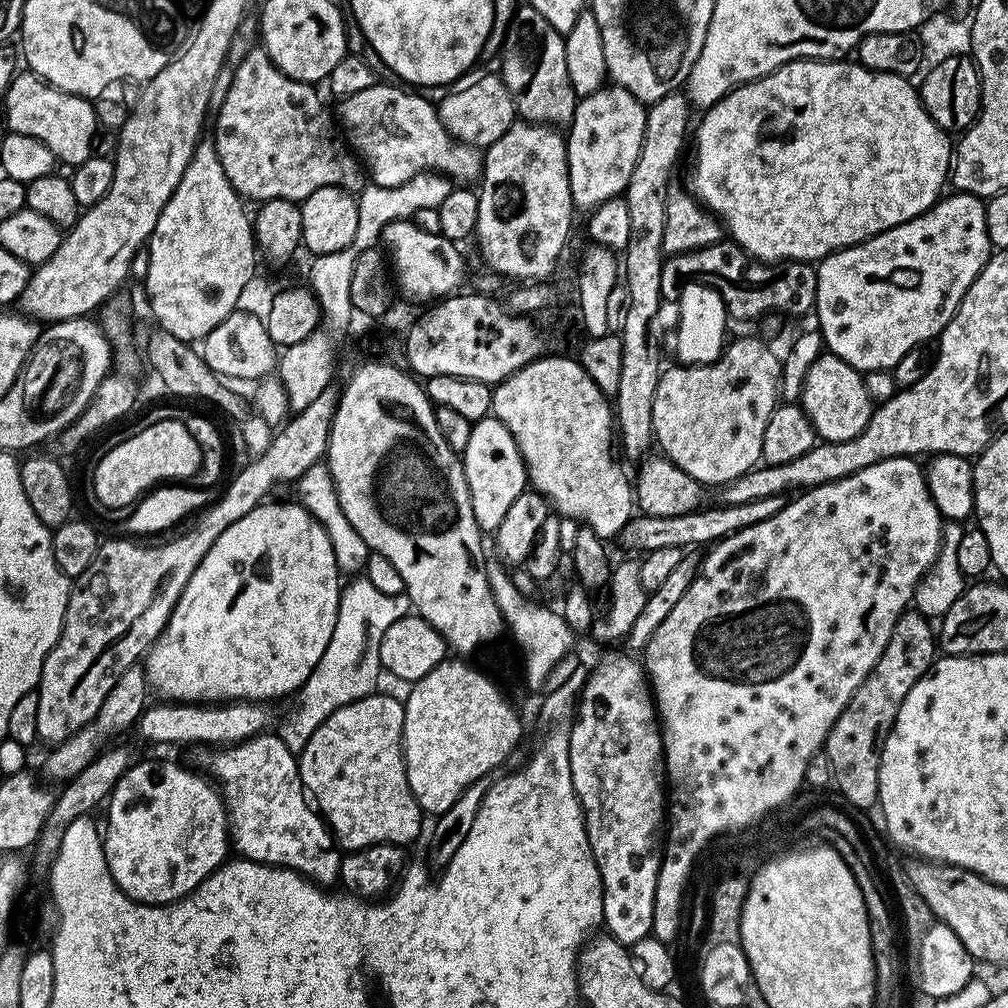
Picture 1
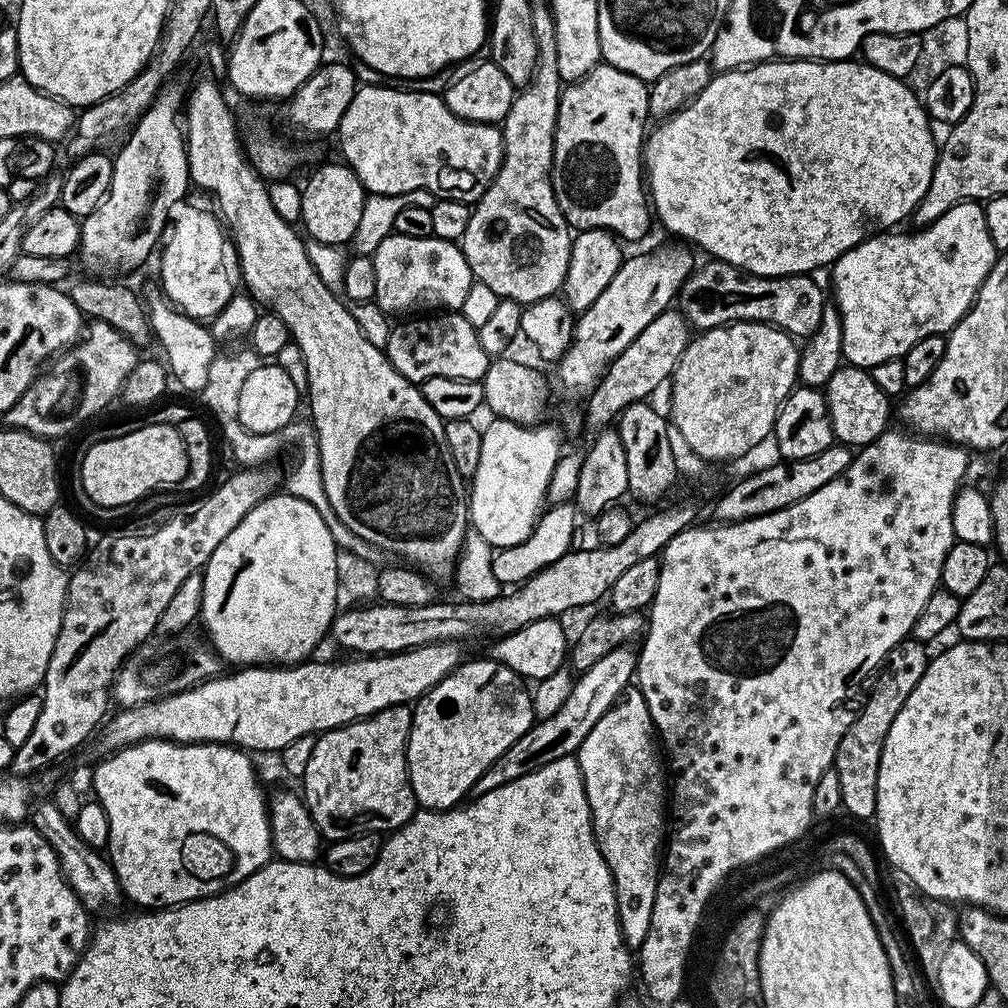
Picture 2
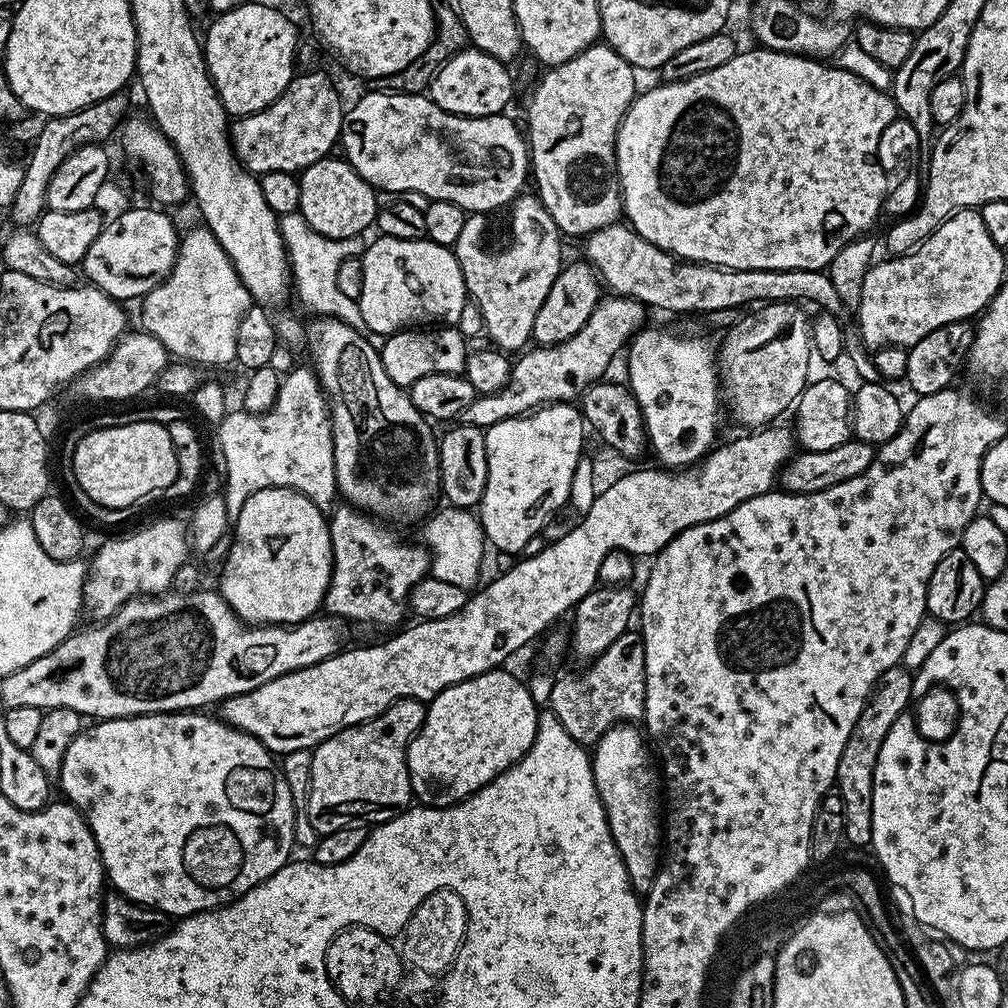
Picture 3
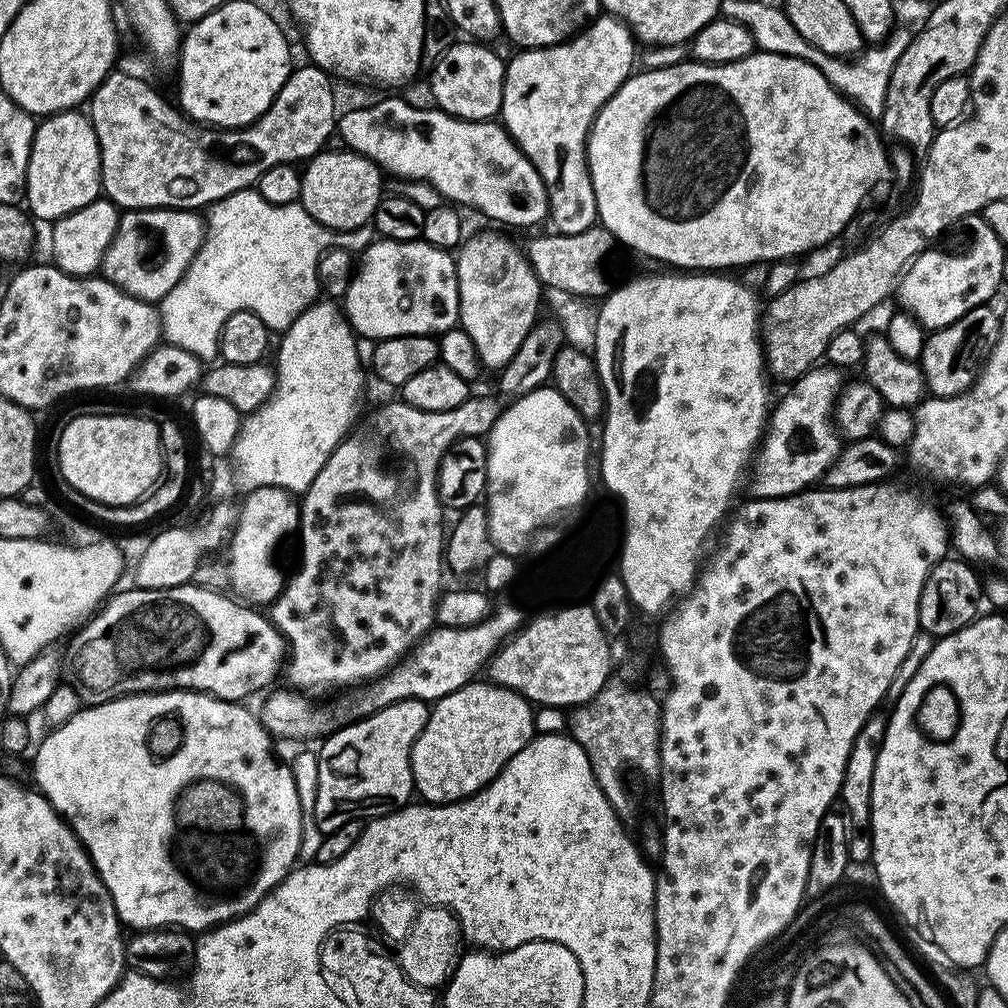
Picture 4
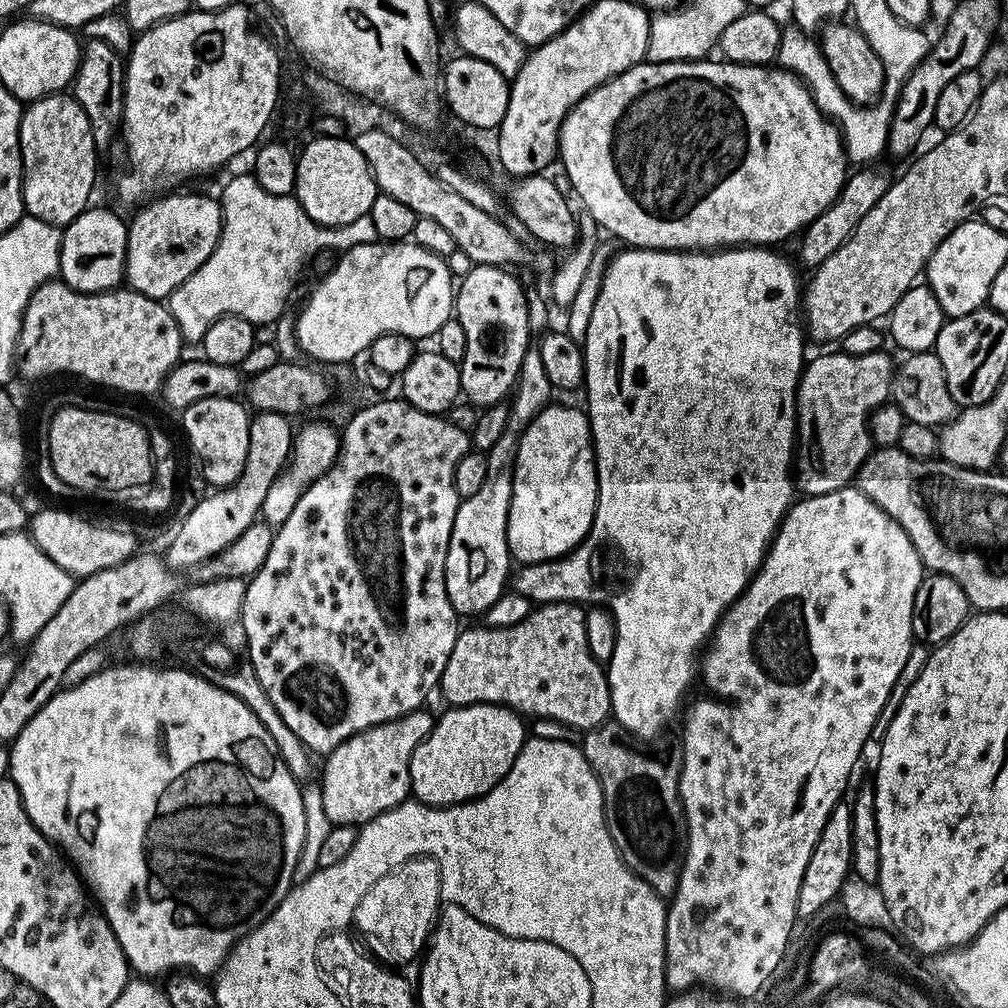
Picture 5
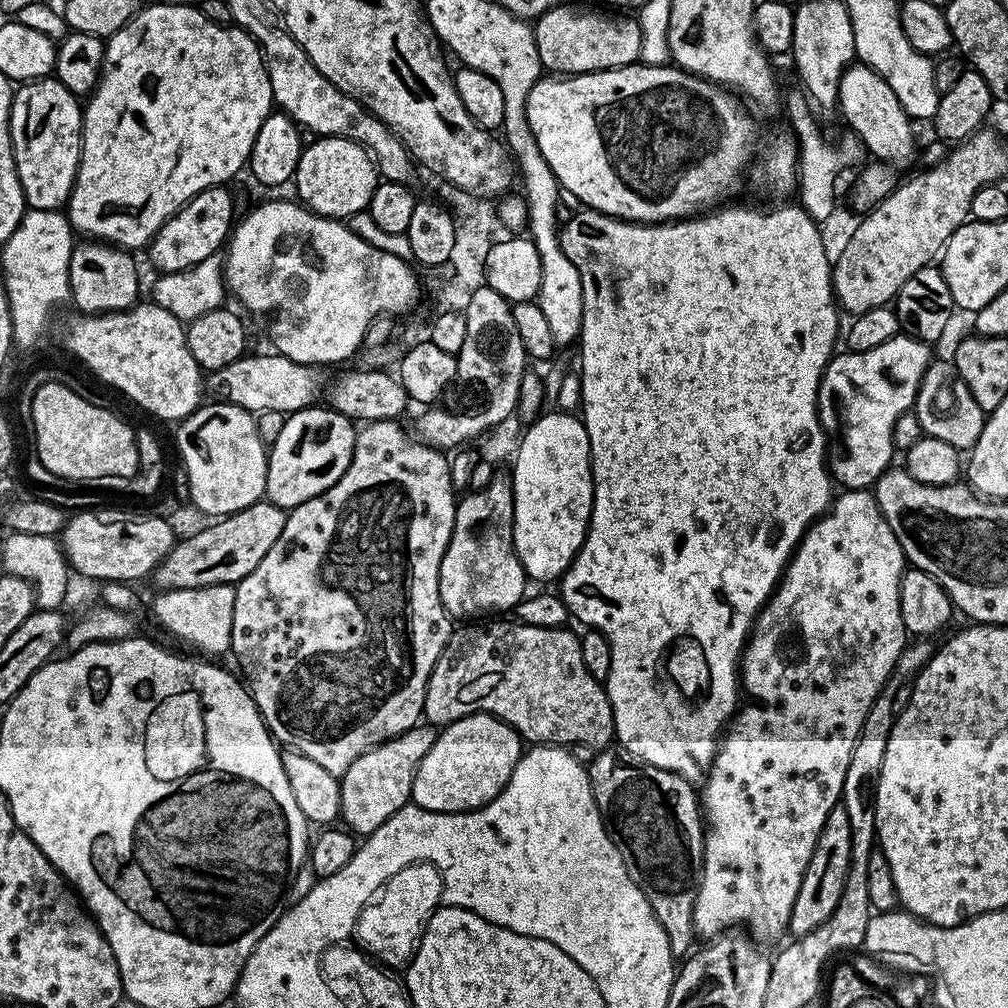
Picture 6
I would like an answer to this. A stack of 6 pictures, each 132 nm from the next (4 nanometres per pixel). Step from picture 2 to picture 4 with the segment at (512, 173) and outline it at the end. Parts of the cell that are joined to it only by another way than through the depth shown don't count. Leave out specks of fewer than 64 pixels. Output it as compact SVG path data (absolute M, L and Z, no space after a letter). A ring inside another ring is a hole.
M480 232L477 236L469 235L461 243L455 253L456 281L458 282L458 298L460 299L459 327L470 334L470 342L474 342L474 350L478 350L478 358L485 369L500 370L511 361L526 334L538 323L536 311L540 308L540 292L542 285L530 266L527 255L520 252L508 240L495 236L492 232Z

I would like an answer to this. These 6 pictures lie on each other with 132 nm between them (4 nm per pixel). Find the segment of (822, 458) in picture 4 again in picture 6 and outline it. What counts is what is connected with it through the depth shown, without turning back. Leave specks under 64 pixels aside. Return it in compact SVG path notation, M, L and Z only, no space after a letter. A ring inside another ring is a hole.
M901 334L890 338L890 342L882 342L882 346L874 346L874 350L865 352L844 350L829 360L818 386L816 412L820 416L825 437L832 439L833 436L836 439L833 444L831 441L827 445L826 463L837 485L844 484L840 486L848 490L853 488L868 490L875 485L876 479L888 471L894 455L892 447L894 422L898 422L898 418L904 412L913 411L922 378L934 359L934 353L928 348L931 347L925 341Z

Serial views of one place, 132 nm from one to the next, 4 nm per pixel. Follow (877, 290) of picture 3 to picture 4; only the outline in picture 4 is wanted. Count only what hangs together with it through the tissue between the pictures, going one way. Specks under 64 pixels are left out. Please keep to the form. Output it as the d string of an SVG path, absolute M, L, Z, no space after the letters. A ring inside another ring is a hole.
M983 215L963 216L959 227L968 228L972 241L961 252L943 252L940 246L932 246L920 253L898 281L899 307L910 312L925 330L935 330L958 322L962 314L987 305L988 300L1000 288L1005 279L1002 274L1002 258L1006 255L1005 245L986 226Z

